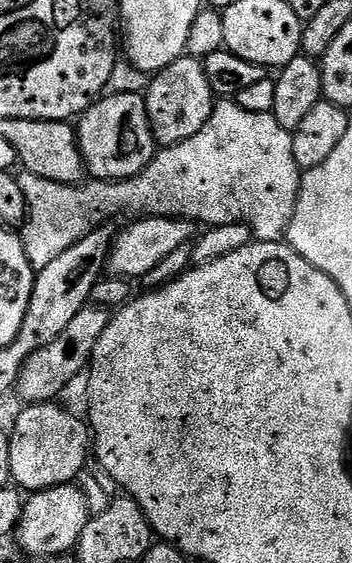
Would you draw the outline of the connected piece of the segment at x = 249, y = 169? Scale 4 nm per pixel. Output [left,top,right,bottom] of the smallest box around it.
[17,98,302,266]

